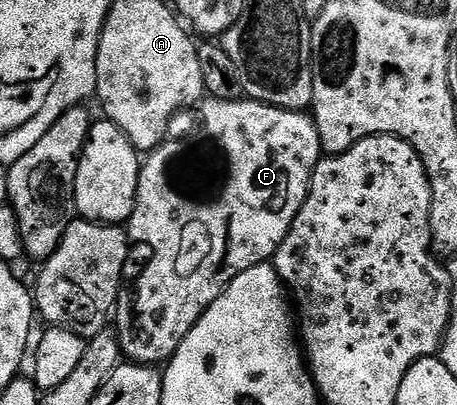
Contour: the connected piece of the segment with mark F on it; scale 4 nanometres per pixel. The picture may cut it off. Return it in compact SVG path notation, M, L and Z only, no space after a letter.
M206 97L200 103L200 110L201 123L198 124L197 131L186 142L166 140L156 150L148 151L147 157L141 163L137 199L133 201L133 215L128 220L127 233L136 245L138 242L139 245L146 246L153 255L150 256L145 271L137 278L137 295L133 298L133 315L130 316L129 323L122 330L119 330L122 355L130 363L139 366L156 367L158 364L168 363L174 352L179 348L179 344L183 344L187 332L191 332L193 325L200 320L203 312L207 312L209 305L227 289L231 280L235 280L235 276L239 276L239 272L247 272L247 268L272 259L283 244L283 240L288 236L299 208L303 208L303 204L309 195L309 185L313 179L313 173L323 157L317 123L313 121L308 113L299 110L280 110L267 105L265 102L252 100L228 102L227 100L210 97Z

